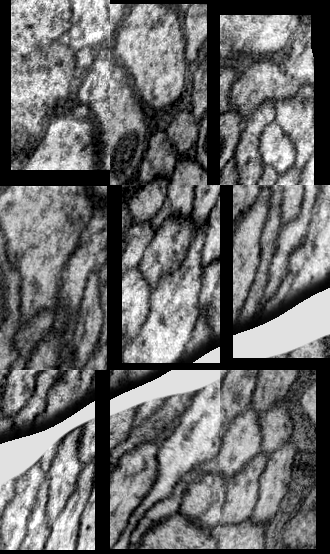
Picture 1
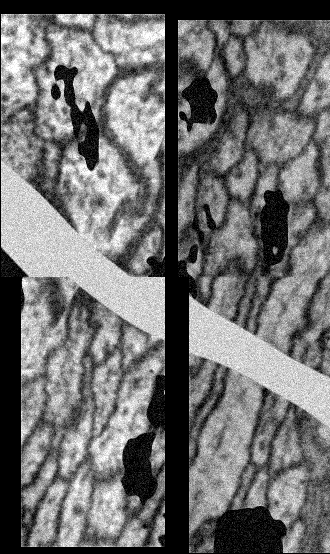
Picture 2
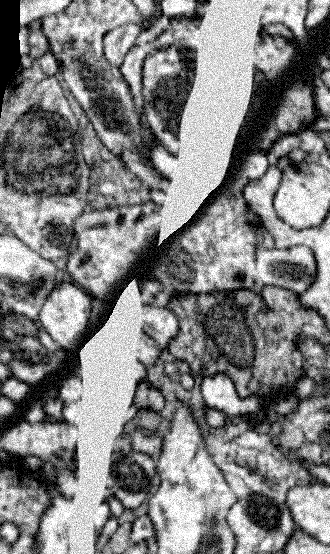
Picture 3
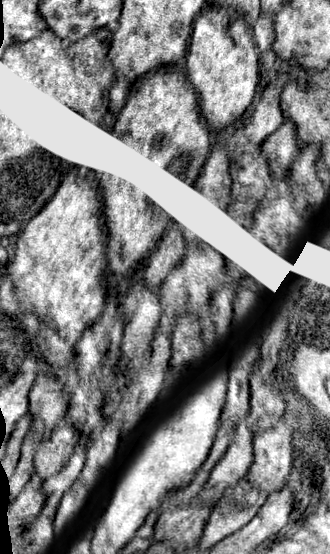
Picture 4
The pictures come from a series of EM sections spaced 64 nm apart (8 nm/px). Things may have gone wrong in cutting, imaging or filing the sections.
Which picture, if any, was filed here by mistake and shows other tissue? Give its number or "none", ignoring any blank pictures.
3

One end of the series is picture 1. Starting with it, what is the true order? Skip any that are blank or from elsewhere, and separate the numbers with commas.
1, 2, 4

